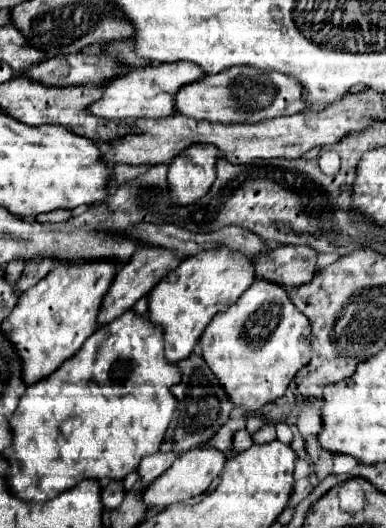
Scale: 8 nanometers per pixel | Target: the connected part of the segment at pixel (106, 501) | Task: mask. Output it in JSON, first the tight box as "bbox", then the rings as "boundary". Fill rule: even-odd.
{"bbox":[102,480,124,510],"boundary":[[[122,480],[120,482],[108,482],[102,490],[102,506],[106,510],[114,510],[120,502],[124,500],[124,488],[122,488]]]}

